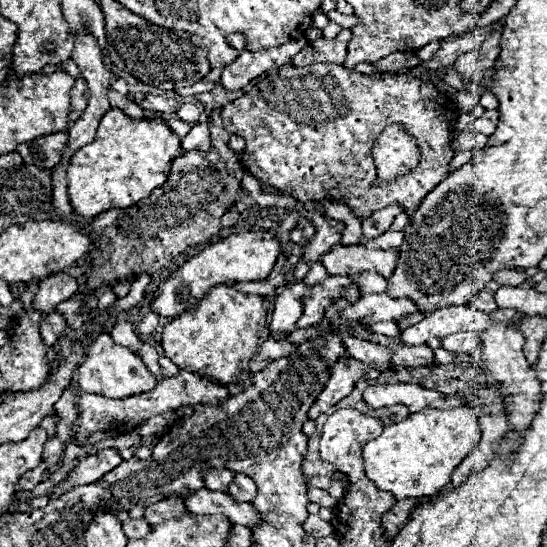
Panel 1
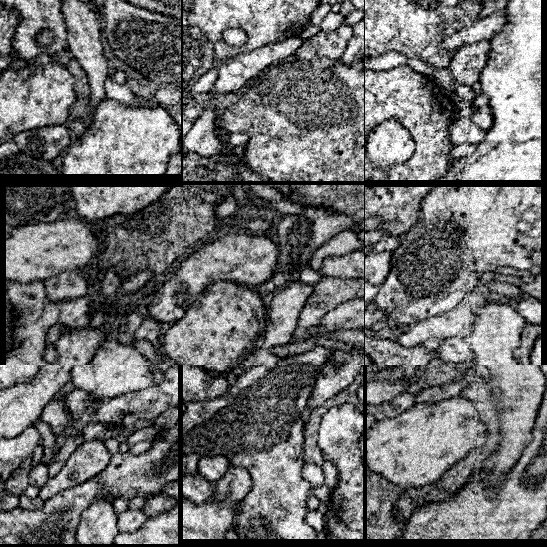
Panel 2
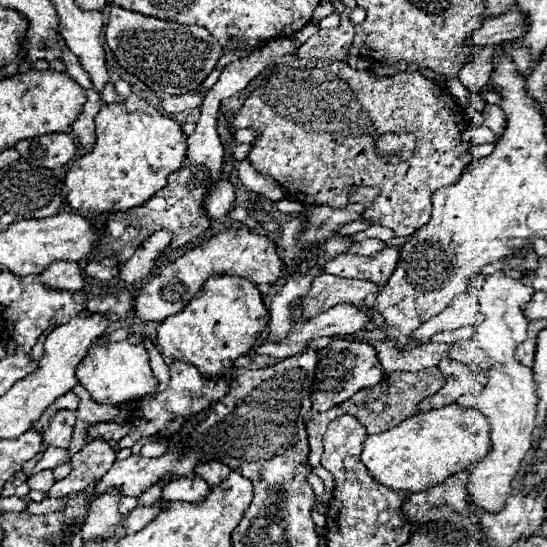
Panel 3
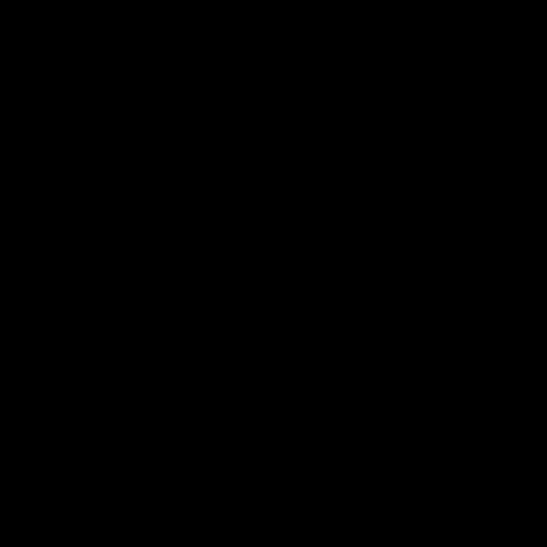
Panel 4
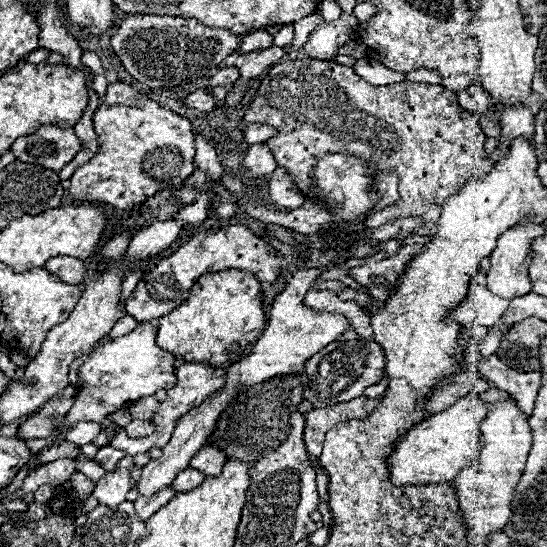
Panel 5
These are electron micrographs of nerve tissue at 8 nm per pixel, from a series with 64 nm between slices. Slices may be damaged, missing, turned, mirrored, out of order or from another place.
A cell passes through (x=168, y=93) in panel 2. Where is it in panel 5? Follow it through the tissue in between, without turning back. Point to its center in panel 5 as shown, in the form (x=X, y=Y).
(x=202, y=100)

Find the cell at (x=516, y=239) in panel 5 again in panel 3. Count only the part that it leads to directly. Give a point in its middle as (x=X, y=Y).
(x=509, y=401)

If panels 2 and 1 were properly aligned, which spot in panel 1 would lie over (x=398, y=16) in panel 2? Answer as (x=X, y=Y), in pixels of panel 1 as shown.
(x=405, y=19)

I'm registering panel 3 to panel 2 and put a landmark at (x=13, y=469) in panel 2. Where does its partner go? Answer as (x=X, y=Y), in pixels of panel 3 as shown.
(x=18, y=472)

